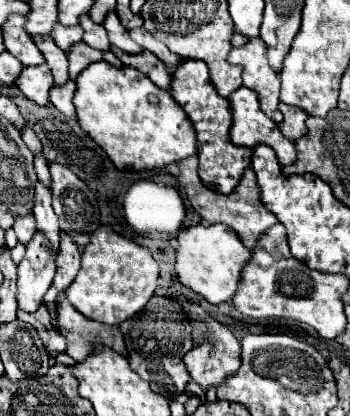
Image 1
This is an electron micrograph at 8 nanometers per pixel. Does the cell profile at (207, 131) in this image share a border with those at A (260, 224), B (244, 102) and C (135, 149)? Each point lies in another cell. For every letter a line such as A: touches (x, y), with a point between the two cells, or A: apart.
A: touches (211, 188)
B: touches (231, 128)
C: touches (188, 118)

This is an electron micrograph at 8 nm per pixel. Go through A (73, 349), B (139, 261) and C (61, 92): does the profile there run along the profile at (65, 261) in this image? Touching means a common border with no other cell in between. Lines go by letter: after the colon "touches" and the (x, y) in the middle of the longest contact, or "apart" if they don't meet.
A: touches (55, 307)
B: touches (77, 272)
C: apart

